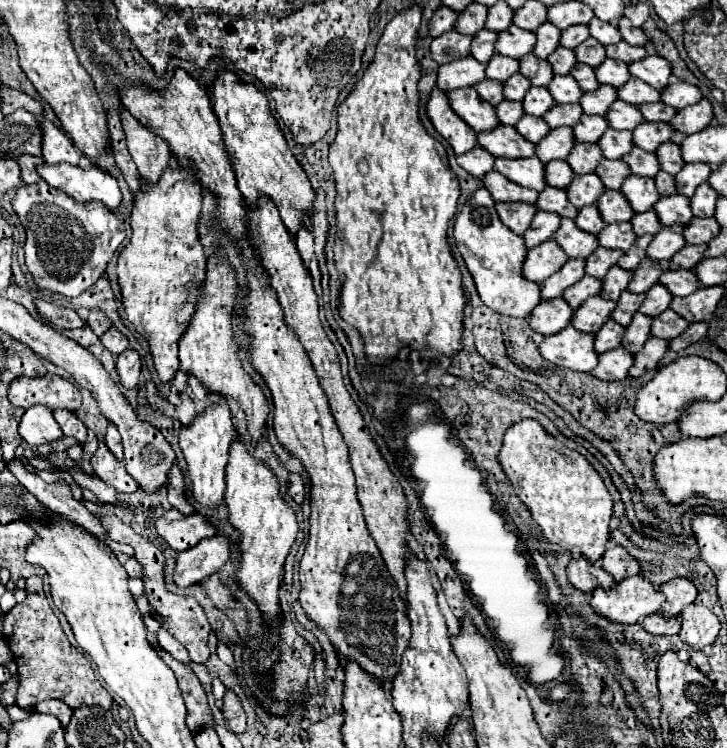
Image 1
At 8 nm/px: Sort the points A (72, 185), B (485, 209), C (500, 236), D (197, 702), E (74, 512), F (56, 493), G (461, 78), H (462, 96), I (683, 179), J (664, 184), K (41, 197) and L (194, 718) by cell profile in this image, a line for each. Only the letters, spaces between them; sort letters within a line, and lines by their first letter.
A
B C
D L
E F
G
H
I
J
K

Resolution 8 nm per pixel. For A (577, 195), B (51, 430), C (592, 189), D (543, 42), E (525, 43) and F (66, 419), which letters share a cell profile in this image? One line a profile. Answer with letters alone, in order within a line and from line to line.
A C
B
D
E
F

